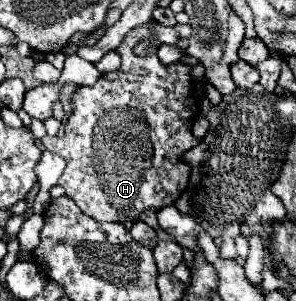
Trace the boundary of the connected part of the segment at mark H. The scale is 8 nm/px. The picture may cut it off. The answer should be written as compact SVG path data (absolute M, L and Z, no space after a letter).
M147 24L133 28L133 32L129 32L117 48L121 54L121 68L103 74L91 88L81 86L75 90L73 114L67 118L65 136L41 138L49 152L55 152L67 160L67 168L59 178L59 186L65 188L65 196L73 198L73 202L97 222L119 222L131 226L141 220L143 212L171 206L189 182L191 168L181 160L181 156L199 142L191 134L191 118L199 112L193 96L193 80L189 76L189 66L181 62L163 66L155 56L157 46L153 46L147 56L135 56L135 44L149 36L151 32Z

